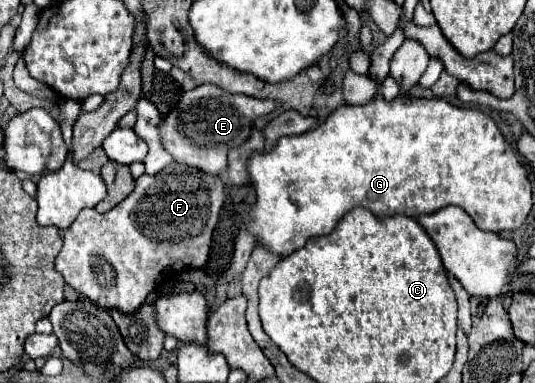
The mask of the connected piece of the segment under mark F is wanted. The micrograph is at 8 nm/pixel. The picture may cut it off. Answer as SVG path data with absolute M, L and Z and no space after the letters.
M171 163L167 165L163 171L159 171L157 175L141 175L135 183L135 189L129 197L125 197L117 207L113 207L111 211L107 213L97 213L95 209L83 209L77 219L71 223L71 227L67 229L65 233L65 239L63 239L63 249L59 251L57 259L55 259L55 269L63 275L65 283L71 285L79 295L91 299L93 303L97 303L99 307L103 309L117 309L121 313L131 313L131 311L137 311L145 297L157 287L157 283L163 281L163 275L171 271L171 267L179 267L179 269L185 269L185 267L203 267L207 263L207 257L209 257L209 249L211 249L211 237L213 237L213 229L219 221L219 213L221 213L221 207L225 203L225 181L217 175L209 175L209 173L203 173L195 167L189 167L189 165L183 165L183 163Z

